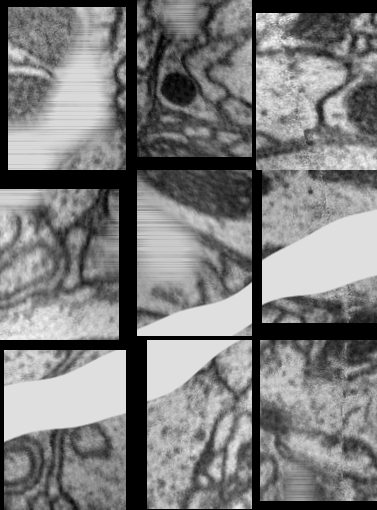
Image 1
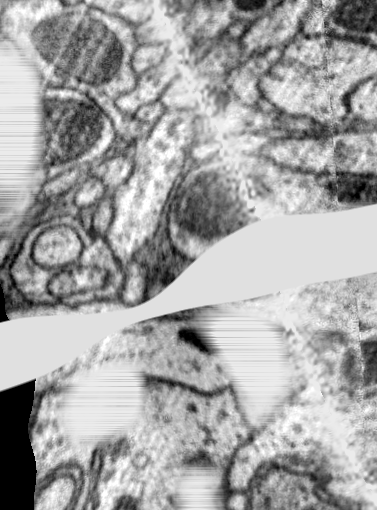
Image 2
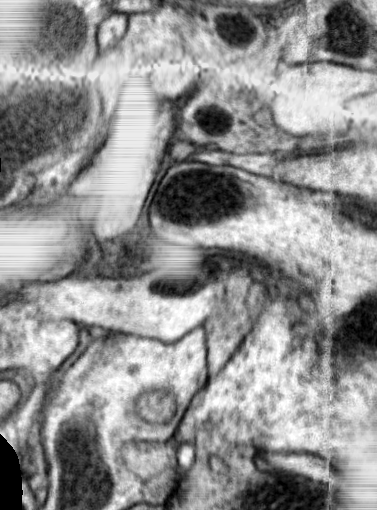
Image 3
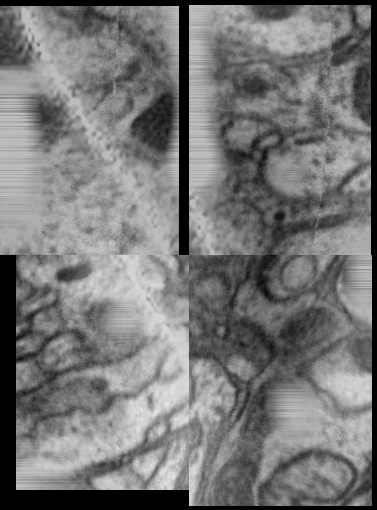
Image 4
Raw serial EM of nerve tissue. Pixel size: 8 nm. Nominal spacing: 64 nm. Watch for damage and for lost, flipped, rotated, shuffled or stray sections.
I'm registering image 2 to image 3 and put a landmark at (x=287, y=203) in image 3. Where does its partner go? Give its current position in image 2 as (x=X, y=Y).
(x=290, y=187)

